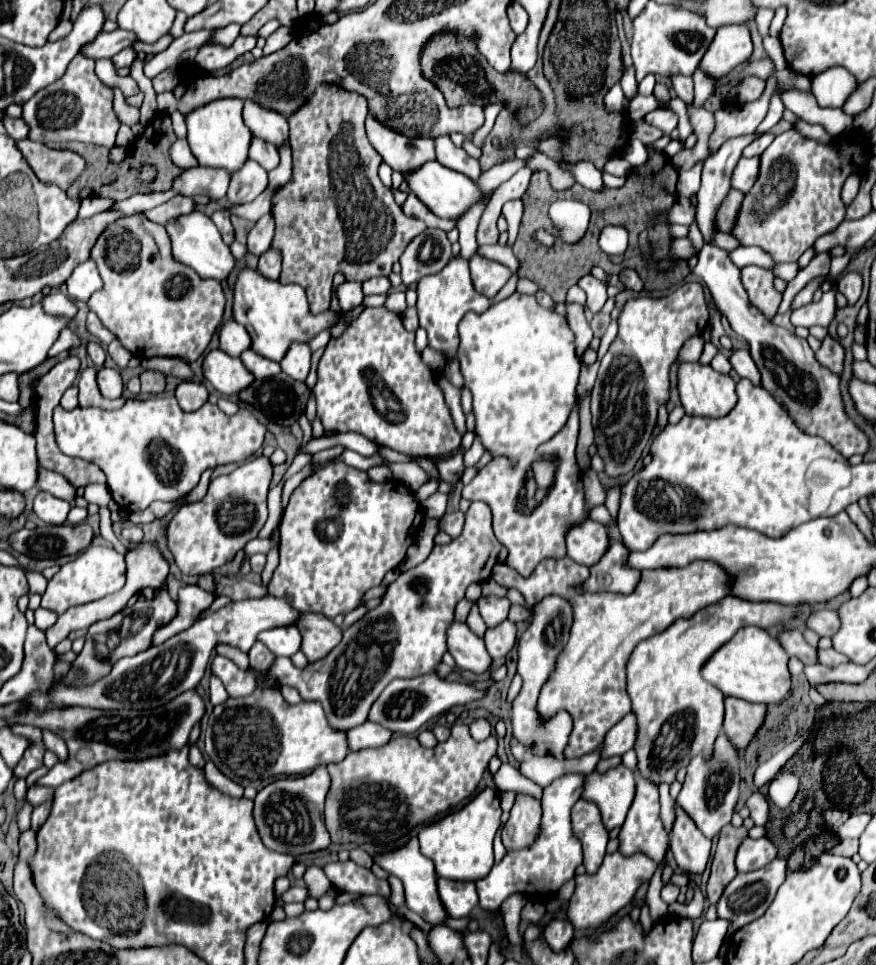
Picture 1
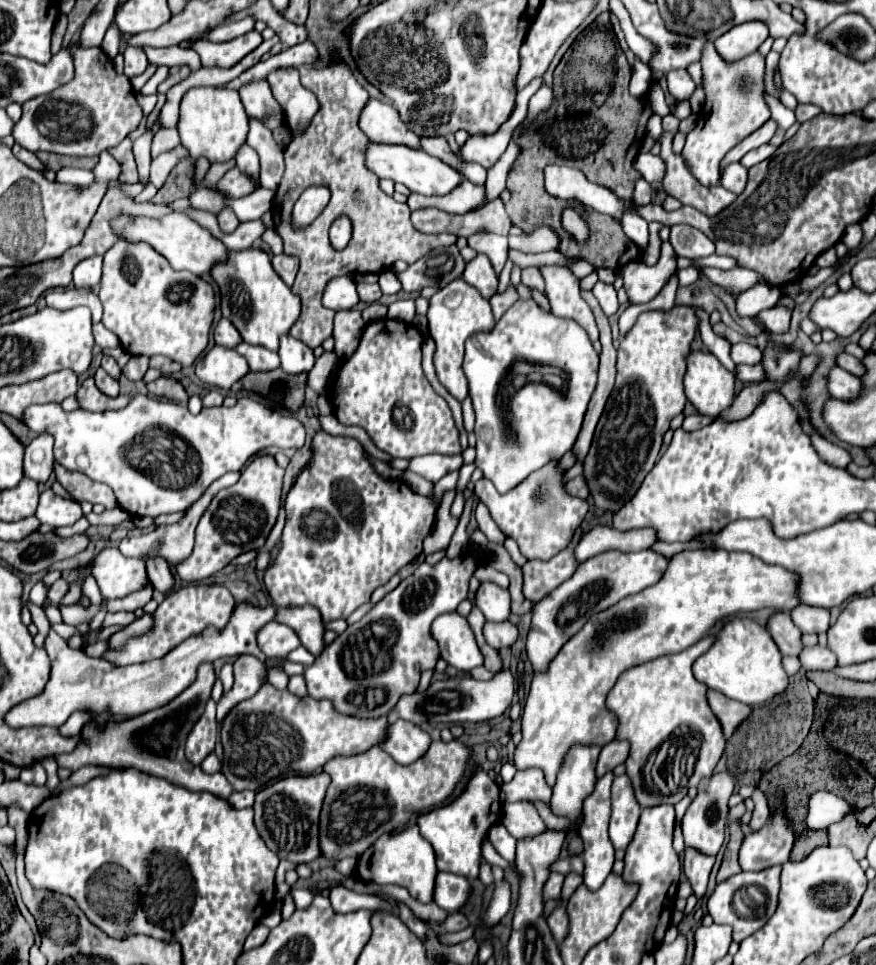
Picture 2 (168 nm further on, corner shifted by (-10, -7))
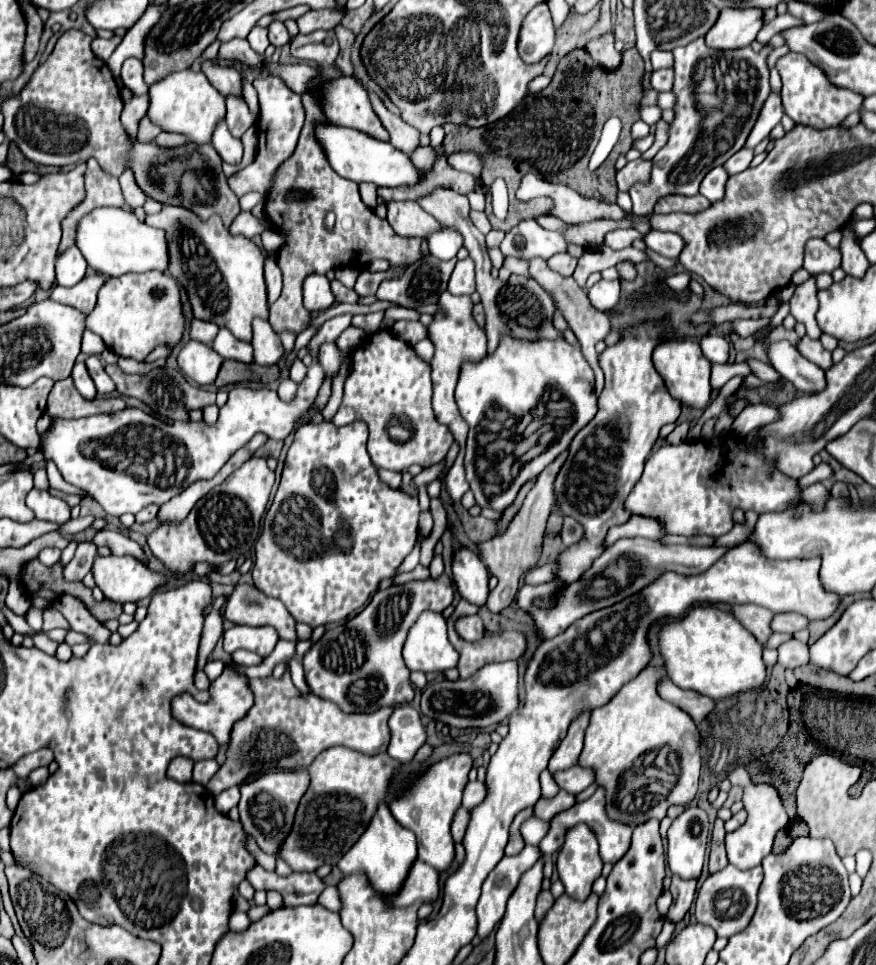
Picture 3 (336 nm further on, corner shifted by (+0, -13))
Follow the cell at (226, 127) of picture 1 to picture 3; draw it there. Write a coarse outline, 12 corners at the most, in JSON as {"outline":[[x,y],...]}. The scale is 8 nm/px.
{"outline":[[170,72],[148,88],[146,116],[210,142],[224,96],[202,72]]}

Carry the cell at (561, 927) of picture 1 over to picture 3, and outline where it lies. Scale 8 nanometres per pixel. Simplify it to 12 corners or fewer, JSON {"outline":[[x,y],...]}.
{"outline":[[542,890],[536,902],[536,920],[542,920],[554,904],[550,890]]}

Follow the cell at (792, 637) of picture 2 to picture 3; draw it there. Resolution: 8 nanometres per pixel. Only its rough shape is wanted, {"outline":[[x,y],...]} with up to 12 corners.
{"outline":[[734,604],[732,614],[764,644],[772,612],[756,604]]}

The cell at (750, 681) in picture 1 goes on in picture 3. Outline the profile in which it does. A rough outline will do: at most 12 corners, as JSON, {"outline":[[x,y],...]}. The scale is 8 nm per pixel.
{"outline":[[712,604],[658,632],[666,676],[712,700],[766,682],[762,644]]}

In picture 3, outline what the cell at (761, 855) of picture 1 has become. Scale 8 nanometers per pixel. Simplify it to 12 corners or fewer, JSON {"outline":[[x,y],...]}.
{"outline":[[744,766],[744,788],[748,818],[726,834],[730,864],[758,866],[790,818],[772,784],[752,784]]}

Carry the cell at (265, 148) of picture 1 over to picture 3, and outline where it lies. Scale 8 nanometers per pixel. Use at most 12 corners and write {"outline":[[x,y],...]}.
{"outline":[[226,96],[226,124],[232,136],[254,126],[244,98]]}

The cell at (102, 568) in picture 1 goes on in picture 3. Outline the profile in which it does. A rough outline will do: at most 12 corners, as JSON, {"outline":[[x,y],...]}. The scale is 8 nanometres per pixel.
{"outline":[[96,556],[104,596],[140,602],[168,582],[134,556]]}

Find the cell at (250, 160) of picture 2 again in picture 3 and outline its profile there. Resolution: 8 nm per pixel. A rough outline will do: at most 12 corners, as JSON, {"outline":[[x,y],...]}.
{"outline":[[216,124],[212,146],[228,164],[242,160],[242,142]]}

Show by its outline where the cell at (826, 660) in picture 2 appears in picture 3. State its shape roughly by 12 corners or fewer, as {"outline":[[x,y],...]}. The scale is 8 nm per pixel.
{"outline":[[786,640],[778,646],[778,664],[808,664],[808,644]]}

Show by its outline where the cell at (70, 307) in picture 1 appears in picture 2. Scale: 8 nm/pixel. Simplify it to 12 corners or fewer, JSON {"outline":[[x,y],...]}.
{"outline":[[86,288],[50,290],[50,308],[68,310],[88,306],[92,320],[100,322],[102,304]]}

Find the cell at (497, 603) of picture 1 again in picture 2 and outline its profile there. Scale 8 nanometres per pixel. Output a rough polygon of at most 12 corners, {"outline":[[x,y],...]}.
{"outline":[[480,584],[476,606],[488,622],[510,618],[510,594],[496,584]]}

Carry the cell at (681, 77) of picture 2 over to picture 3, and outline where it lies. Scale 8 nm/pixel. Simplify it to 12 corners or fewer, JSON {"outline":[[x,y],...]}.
{"outline":[[672,68],[654,70],[650,86],[668,92],[674,80]]}

